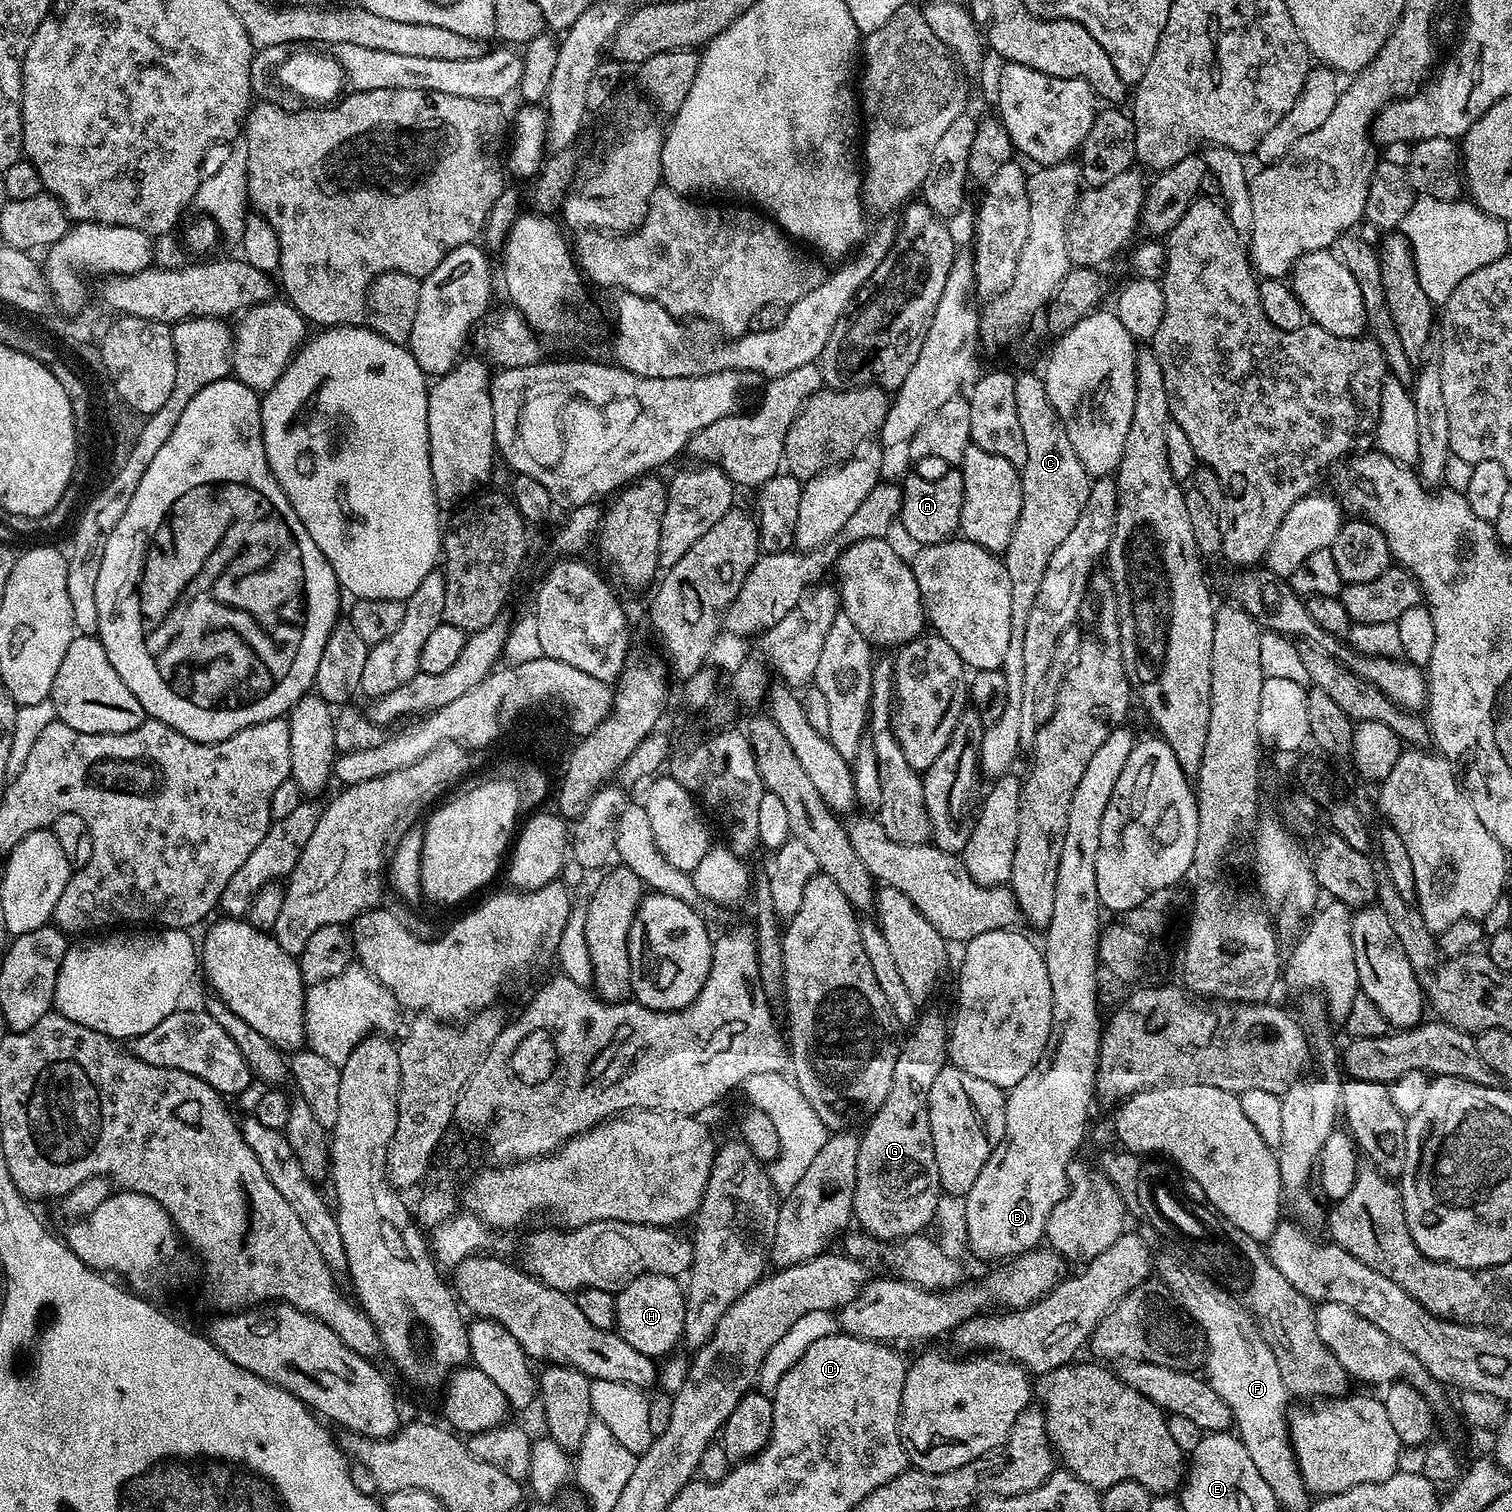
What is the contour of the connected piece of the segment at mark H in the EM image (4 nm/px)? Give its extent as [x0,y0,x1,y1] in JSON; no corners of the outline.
[616,1274,685,1358]

